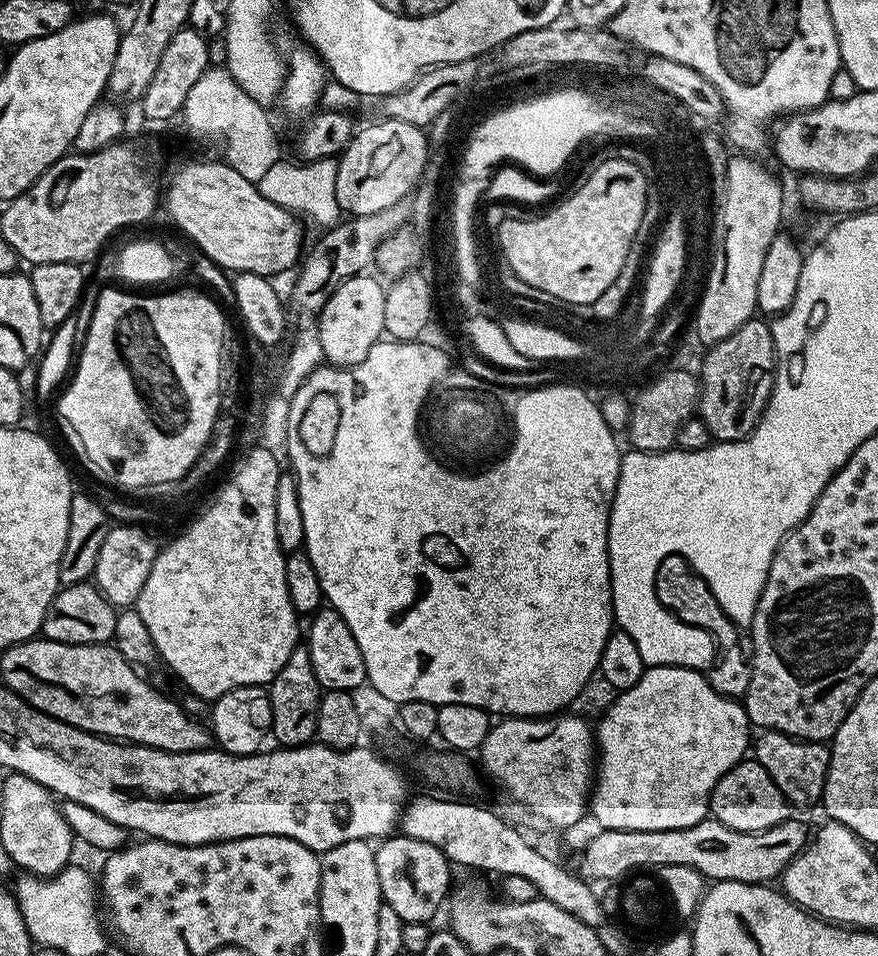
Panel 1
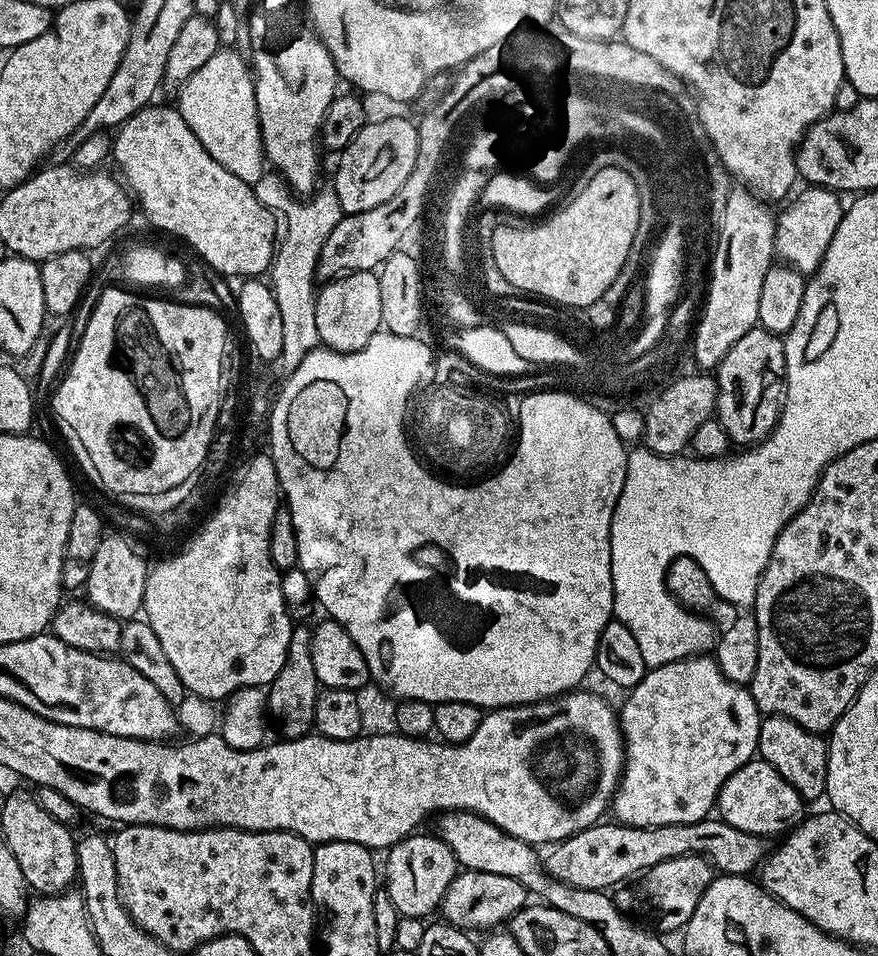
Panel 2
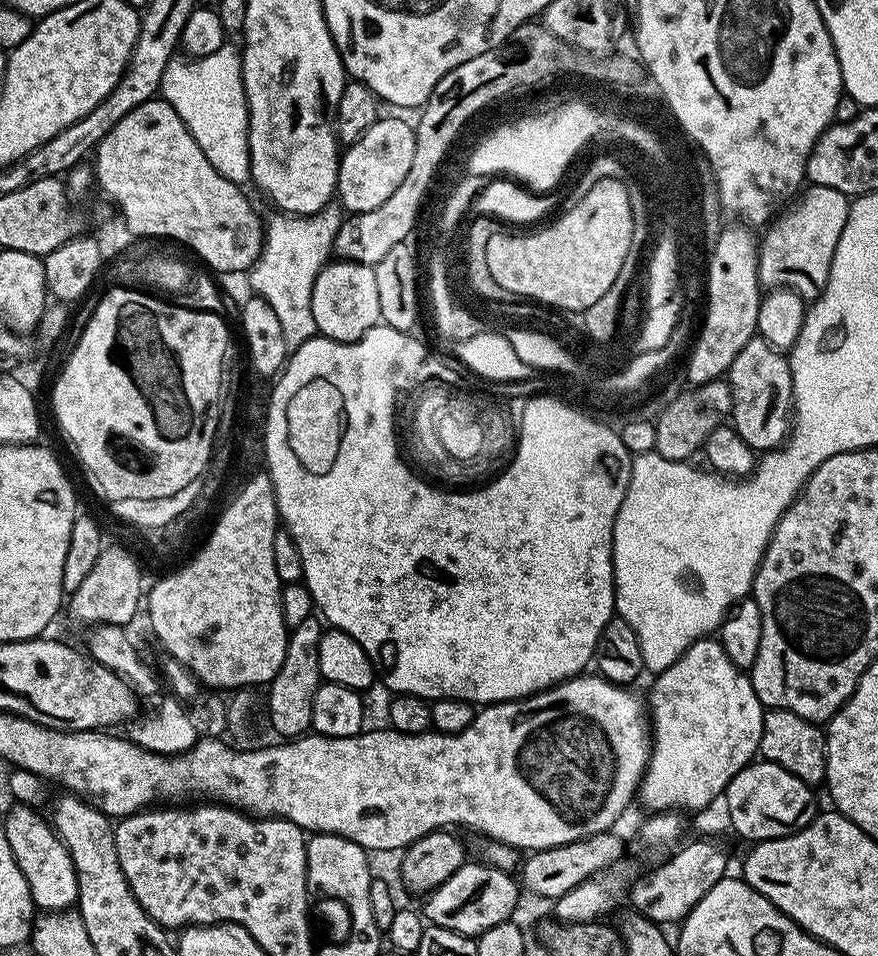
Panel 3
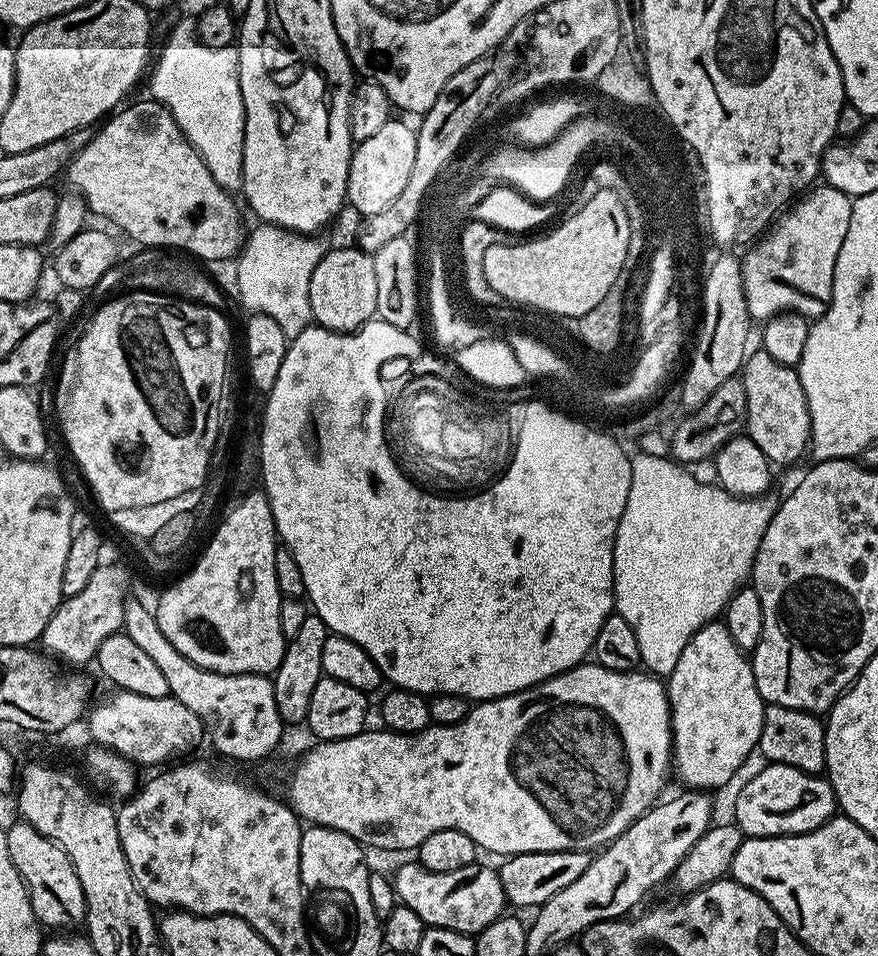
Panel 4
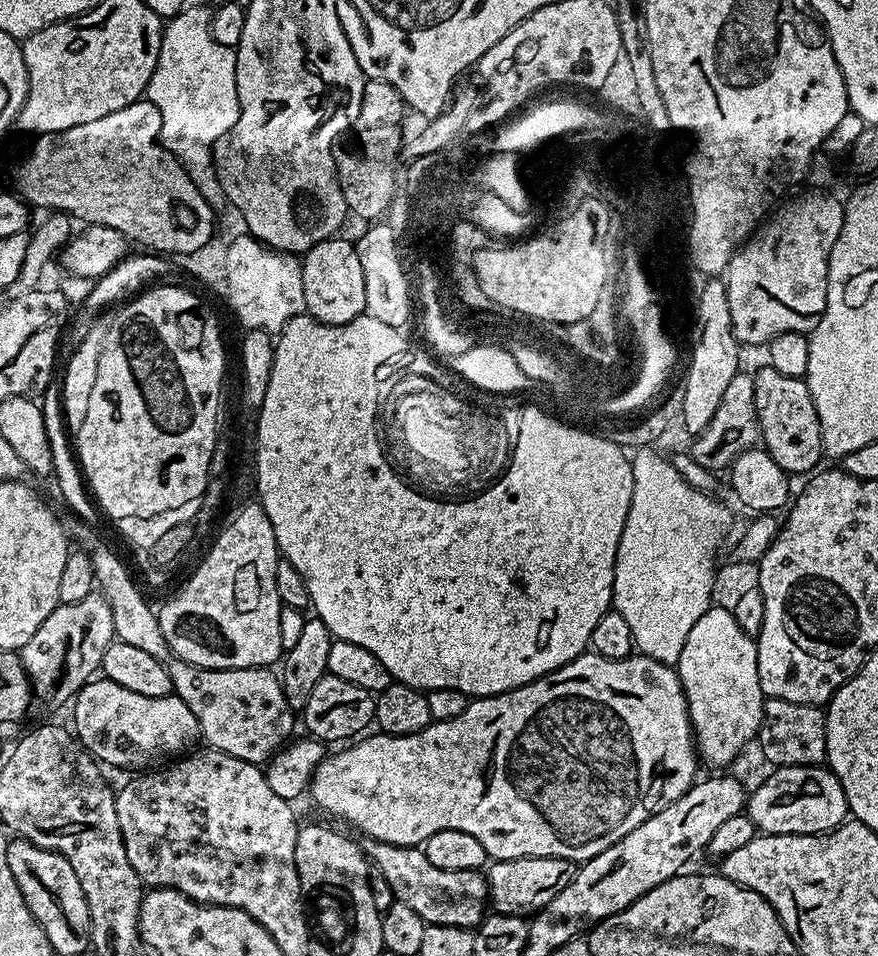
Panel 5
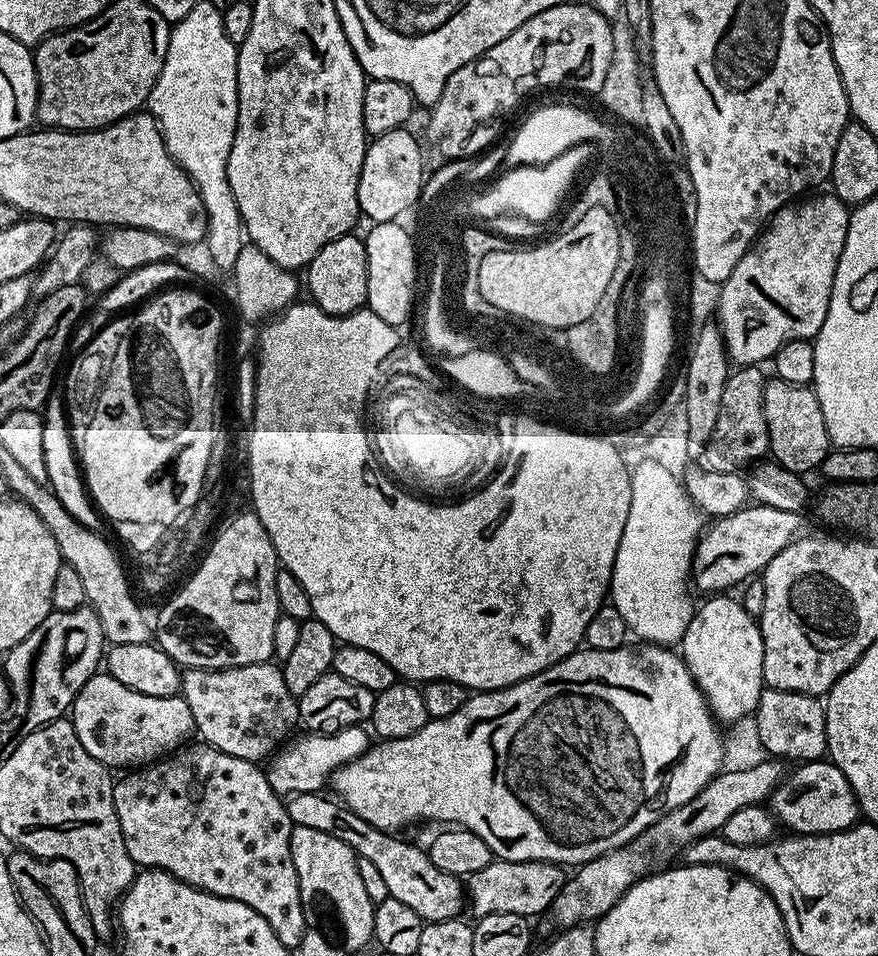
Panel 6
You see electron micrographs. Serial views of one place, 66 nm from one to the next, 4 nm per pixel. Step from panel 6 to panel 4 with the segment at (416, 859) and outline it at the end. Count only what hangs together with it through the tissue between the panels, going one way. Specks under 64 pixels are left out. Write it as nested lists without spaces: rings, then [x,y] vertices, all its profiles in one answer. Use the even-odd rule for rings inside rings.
[[[412,860],[399,866],[392,876],[392,883],[401,905],[414,910],[427,927],[450,929],[471,936],[479,935],[502,916],[508,904],[499,871],[478,862],[458,870],[430,872],[419,861]]]

